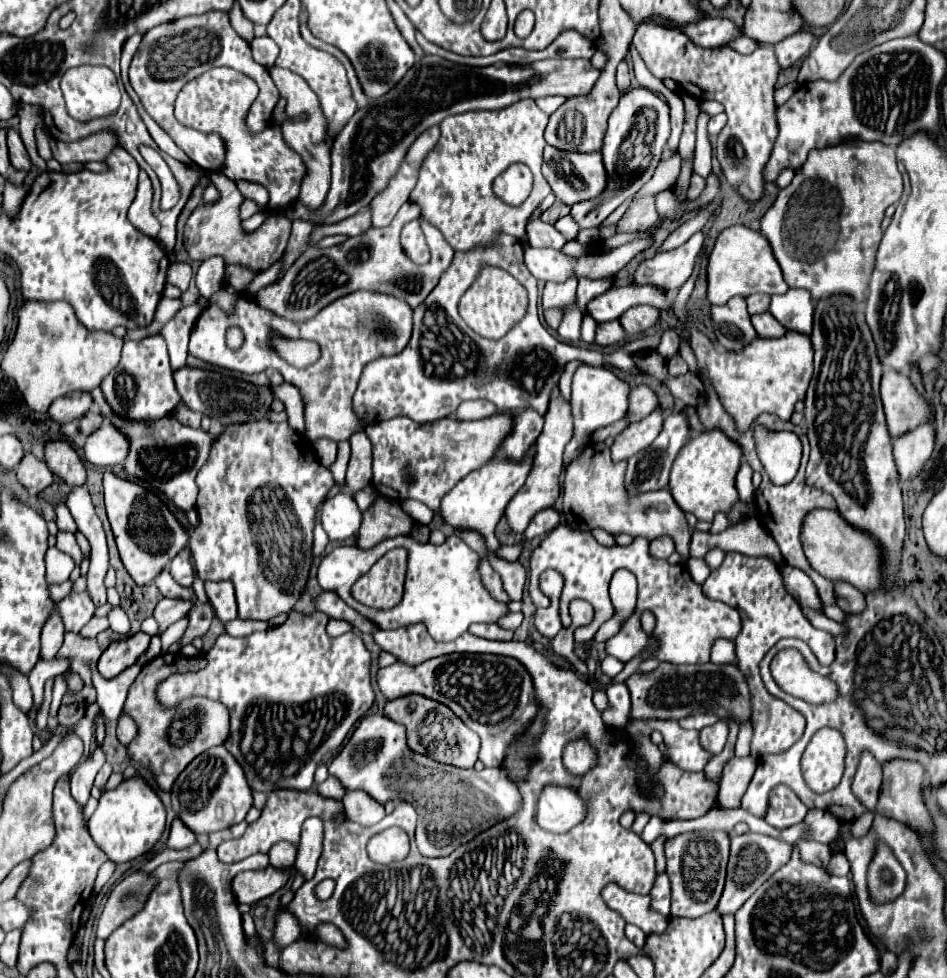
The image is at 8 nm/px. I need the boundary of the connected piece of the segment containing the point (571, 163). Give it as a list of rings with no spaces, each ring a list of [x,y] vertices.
[[[547,146],[545,158],[543,158],[543,176],[547,178],[557,200],[561,200],[567,206],[583,202],[583,200],[593,200],[607,186],[607,172],[605,172],[601,152],[581,154],[581,152],[563,152],[563,150],[557,150],[553,146]]]

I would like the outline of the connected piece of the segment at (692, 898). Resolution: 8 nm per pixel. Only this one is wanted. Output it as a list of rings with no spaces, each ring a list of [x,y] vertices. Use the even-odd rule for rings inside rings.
[[[689,832],[665,840],[667,876],[671,880],[671,916],[699,918],[715,912],[725,886],[729,836],[725,832]]]

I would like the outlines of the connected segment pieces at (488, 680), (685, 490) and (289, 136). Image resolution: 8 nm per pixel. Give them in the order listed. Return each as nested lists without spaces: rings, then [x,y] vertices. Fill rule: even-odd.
[[[447,654],[419,666],[395,662],[377,672],[377,686],[387,700],[407,694],[423,694],[447,704],[473,732],[479,734],[479,760],[487,768],[497,768],[501,764],[521,728],[527,728],[537,716],[533,678],[527,668],[511,656]]]
[[[703,430],[699,436],[691,438],[685,448],[681,448],[669,480],[669,490],[683,512],[693,512],[697,520],[713,522],[717,512],[729,516],[733,506],[739,502],[739,492],[735,488],[735,476],[743,460],[741,446],[735,444],[723,430]]]
[[[271,68],[269,70],[275,86],[279,88],[279,94],[281,98],[285,98],[287,106],[285,106],[285,112],[289,116],[289,120],[281,126],[283,130],[283,138],[287,142],[287,146],[293,150],[293,152],[299,152],[305,160],[305,176],[301,182],[301,189],[299,190],[299,200],[309,208],[309,210],[317,210],[323,202],[325,202],[325,196],[329,192],[331,182],[331,144],[333,144],[333,138],[329,136],[327,132],[327,124],[325,124],[325,118],[323,118],[323,112],[319,108],[319,102],[317,102],[317,96],[309,90],[309,84],[305,80],[301,80],[299,74],[293,74],[293,72],[287,72],[287,70],[277,70],[277,68]]]

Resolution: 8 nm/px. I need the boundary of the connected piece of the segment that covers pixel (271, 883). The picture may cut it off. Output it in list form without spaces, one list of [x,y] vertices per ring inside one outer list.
[[[267,866],[263,870],[239,872],[233,878],[233,894],[239,904],[255,904],[284,887],[289,877],[288,869],[276,869],[273,866]]]

